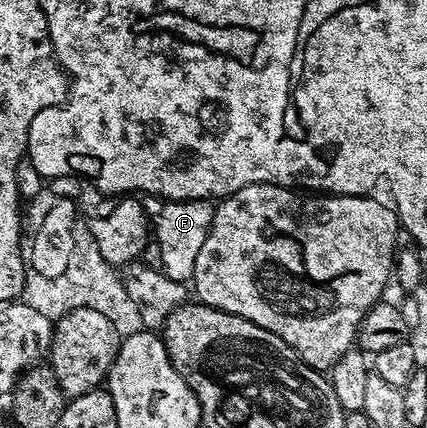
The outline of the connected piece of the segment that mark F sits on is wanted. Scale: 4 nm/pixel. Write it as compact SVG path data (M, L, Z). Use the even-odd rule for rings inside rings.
M145 195L143 202L145 212L149 214L152 238L157 241L163 255L160 270L171 277L171 281L185 283L192 280L199 249L203 249L203 241L207 241L211 229L214 204L208 199L162 199L156 195Z

